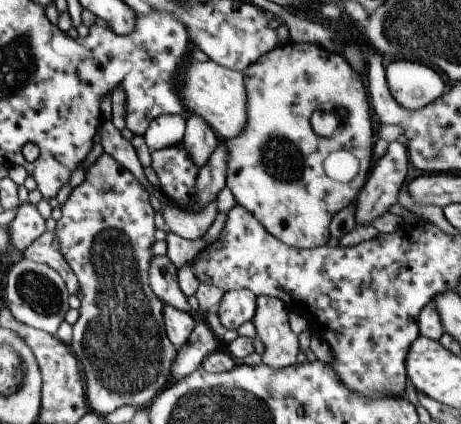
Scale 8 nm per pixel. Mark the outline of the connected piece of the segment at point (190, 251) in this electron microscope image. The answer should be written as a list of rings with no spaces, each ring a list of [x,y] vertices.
[[[217,213],[207,232],[195,240],[182,239],[179,235],[173,234],[166,230],[164,238],[166,257],[178,271],[182,266],[189,265],[192,259],[208,244],[218,237],[224,224],[225,213]]]

